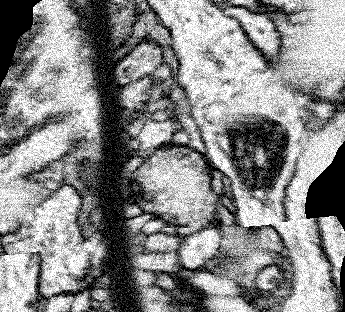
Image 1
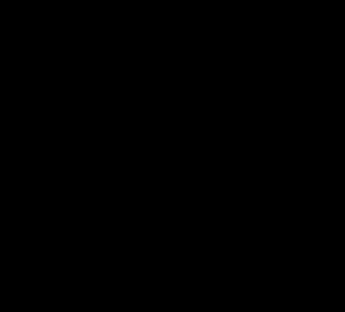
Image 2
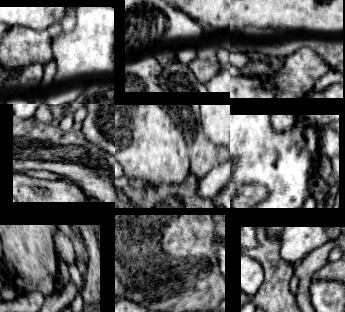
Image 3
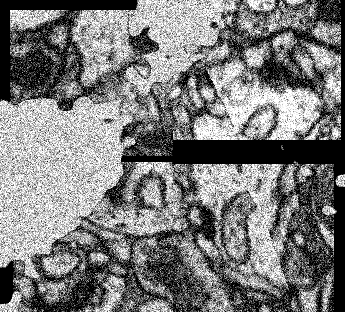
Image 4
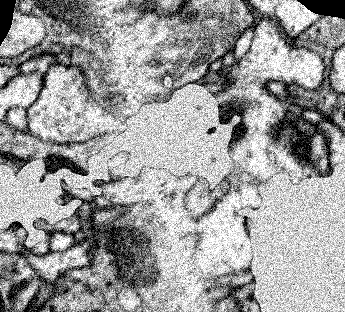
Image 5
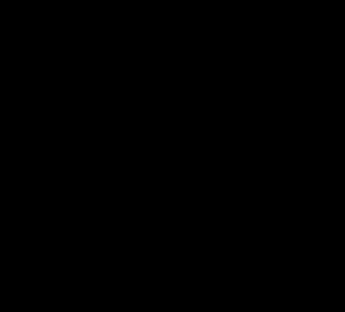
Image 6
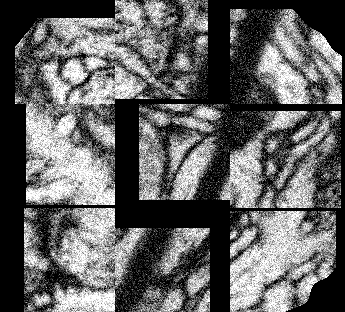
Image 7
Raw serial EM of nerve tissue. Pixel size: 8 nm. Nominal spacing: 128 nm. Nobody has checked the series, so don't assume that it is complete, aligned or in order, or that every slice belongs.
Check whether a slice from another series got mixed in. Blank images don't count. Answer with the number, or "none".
none

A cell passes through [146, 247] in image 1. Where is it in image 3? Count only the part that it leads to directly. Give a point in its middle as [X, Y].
[296, 78]

